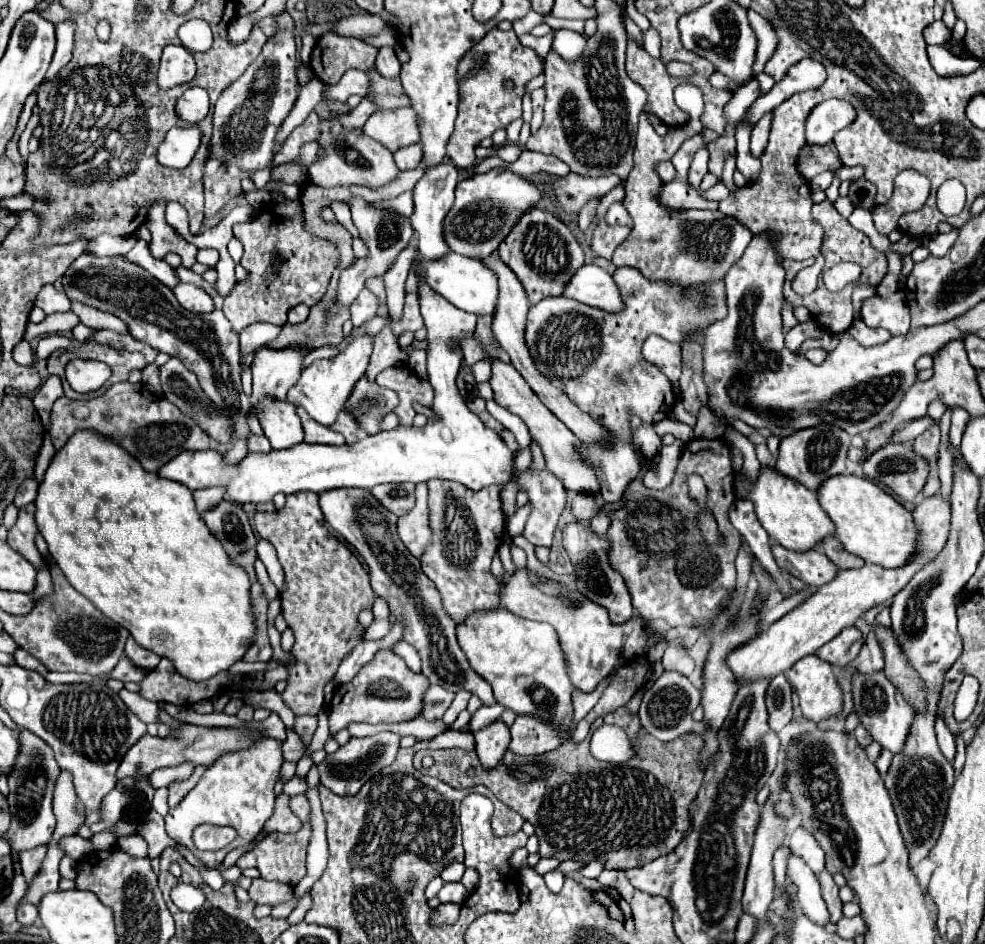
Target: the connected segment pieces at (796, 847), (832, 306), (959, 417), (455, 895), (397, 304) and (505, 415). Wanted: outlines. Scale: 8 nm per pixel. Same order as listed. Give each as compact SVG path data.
M799 827L791 835L789 847L805 859L805 863L811 867L811 871L815 875L819 875L819 873L825 871L825 853L823 853L821 845L815 841L815 837L811 833L807 833L803 827Z
M819 281L819 287L815 289L813 295L797 295L793 291L793 295L785 297L785 299L793 307L799 307L799 305L807 307L811 311L813 319L829 333L839 335L839 333L847 331L853 323L851 285L835 295L835 293L827 291L823 281Z
M955 407L953 415L951 415L951 429L949 429L949 437L951 437L951 443L955 449L959 449L959 441L961 441L961 435L963 435L967 421L969 421L969 413Z
M445 883L441 891L437 893L437 899L441 903L463 903L469 897L469 891L463 887L463 883Z
M415 241L407 245L403 253L399 253L399 261L395 261L395 265L383 277L385 287L387 287L387 307L389 307L389 315L393 321L397 321L397 317L403 315L405 281L409 275L409 265L411 265L413 255L415 255Z
M487 401L487 409L489 409L489 413L491 413L497 421L503 423L505 429L509 429L509 431L515 435L515 439L517 439L517 443L519 443L519 449L515 451L515 457L517 457L523 449L529 447L531 435L529 435L527 425L521 421L521 417L517 417L517 415L513 415L513 413L509 413L507 409L499 407L495 401Z

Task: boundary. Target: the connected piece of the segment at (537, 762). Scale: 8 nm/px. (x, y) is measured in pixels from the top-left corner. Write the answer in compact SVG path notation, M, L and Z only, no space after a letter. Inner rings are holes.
M625 707L595 719L593 727L605 723L621 727L633 741L635 755L629 761L617 765L593 759L589 753L591 737L587 737L579 745L567 741L543 755L523 757L507 751L493 771L483 771L477 755L463 753L461 749L431 751L429 755L435 759L431 769L421 767L425 753L417 751L413 765L455 789L467 789L479 783L489 787L499 801L533 823L541 857L555 857L559 861L575 859L581 863L597 859L605 869L633 869L673 851L691 827L689 805L697 797L705 773L699 769L699 755L691 753L691 749L703 747L703 737L687 733L669 743L651 735L639 739L639 717L629 715ZM473 765L477 773L469 777L465 767Z

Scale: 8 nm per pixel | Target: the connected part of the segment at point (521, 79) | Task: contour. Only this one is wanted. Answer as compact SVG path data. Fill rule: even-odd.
M491 29L479 43L475 43L459 61L457 81L459 81L459 115L455 121L455 131L447 141L447 157L461 169L471 169L475 165L473 147L485 137L491 137L497 129L505 129L511 121L521 117L521 97L525 85L543 71L543 63L537 53L523 47L515 33L505 33ZM513 79L515 89L507 91L503 83Z

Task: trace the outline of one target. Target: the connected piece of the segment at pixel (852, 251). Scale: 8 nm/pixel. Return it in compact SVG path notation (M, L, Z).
M823 201L823 203L813 205L813 211L811 211L811 213L813 213L815 223L819 223L821 227L825 227L825 237L823 237L823 243L821 243L821 255L823 255L823 259L825 259L825 269L829 269L829 267L833 267L833 265L837 265L837 263L841 263L841 261L855 261L855 263L859 263L859 265L863 267L861 285L877 287L877 285L883 281L885 273L887 273L887 259L885 259L883 253L879 253L879 251L871 245L869 237L867 237L865 233L857 231L845 217L841 217L841 215L837 213L837 209L835 209L829 201Z

